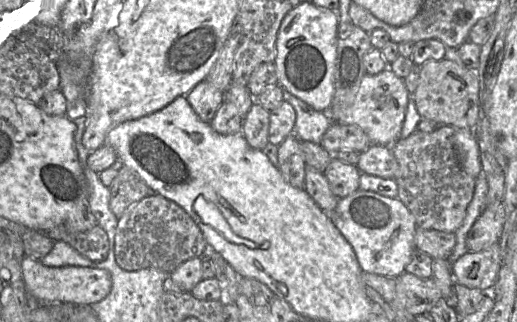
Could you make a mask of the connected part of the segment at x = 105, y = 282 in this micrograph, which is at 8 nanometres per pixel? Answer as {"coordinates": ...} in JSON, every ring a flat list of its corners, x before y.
{"coordinates":[[27,255,21,261,21,269,26,292,41,303,91,305,104,299,112,288,111,275,105,269,82,266,48,267]]}

